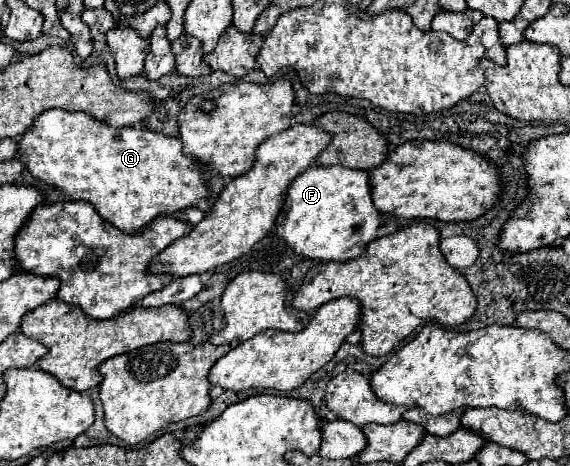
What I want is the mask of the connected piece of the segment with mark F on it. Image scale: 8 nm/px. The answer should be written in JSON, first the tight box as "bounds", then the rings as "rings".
{"bounds":[276,165,384,261],"rings":[[[314,165],[292,181],[276,231],[298,255],[316,261],[348,261],[362,255],[366,245],[378,237],[382,221],[384,215],[372,203],[368,171]]]}

